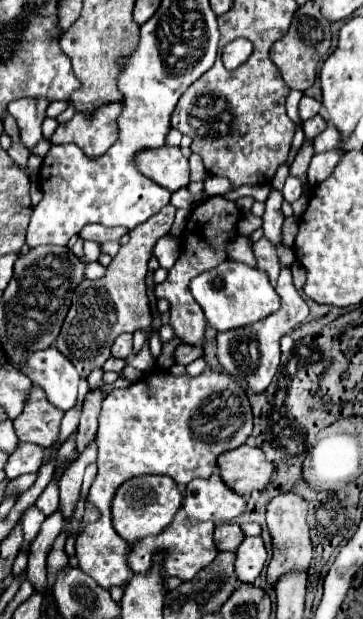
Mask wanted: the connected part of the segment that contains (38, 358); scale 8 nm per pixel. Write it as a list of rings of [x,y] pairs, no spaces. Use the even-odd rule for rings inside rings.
[[[56,346],[30,352],[26,362],[20,364],[20,372],[24,372],[32,384],[44,388],[56,408],[70,410],[76,404],[80,374]]]

